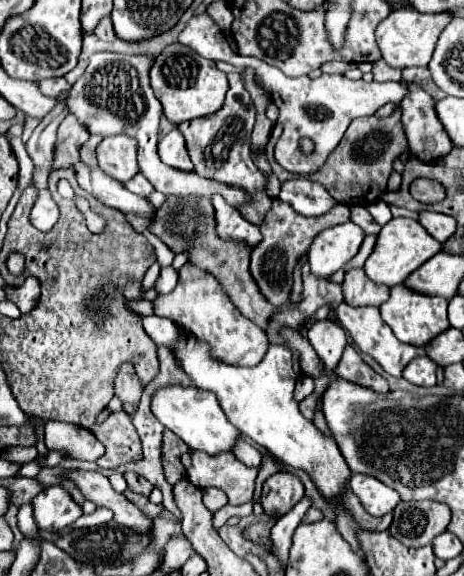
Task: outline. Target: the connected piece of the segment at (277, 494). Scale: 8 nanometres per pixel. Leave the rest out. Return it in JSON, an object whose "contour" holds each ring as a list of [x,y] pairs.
{"contour":[[[279,471],[271,475],[263,485],[261,505],[267,515],[281,517],[289,509],[293,509],[293,505],[297,505],[297,501],[301,499],[303,499],[303,485],[291,473]]]}

